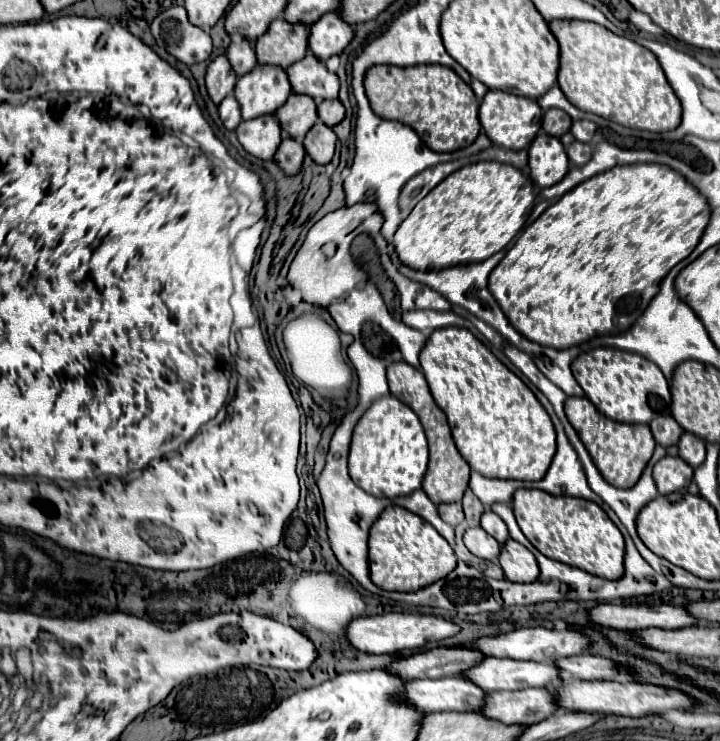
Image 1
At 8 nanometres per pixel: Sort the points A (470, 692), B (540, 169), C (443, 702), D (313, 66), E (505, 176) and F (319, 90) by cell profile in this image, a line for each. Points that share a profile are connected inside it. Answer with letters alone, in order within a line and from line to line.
A C
B
D F
E

